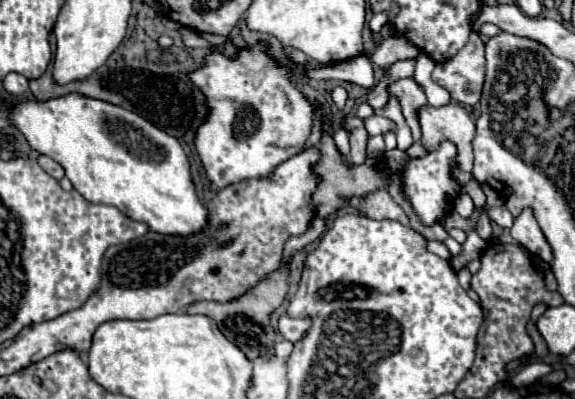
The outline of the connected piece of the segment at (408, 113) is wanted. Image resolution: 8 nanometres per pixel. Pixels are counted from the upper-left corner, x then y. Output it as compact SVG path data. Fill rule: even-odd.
M400 79L400 81L392 83L388 89L390 89L390 95L396 95L400 99L406 123L412 129L412 137L418 141L422 137L422 131L418 125L418 111L424 105L428 105L424 91L418 87L418 83L414 79Z

